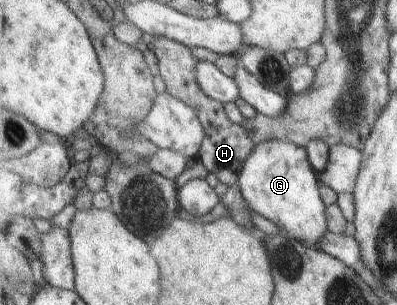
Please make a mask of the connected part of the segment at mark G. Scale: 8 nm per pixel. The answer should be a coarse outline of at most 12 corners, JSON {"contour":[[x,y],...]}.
{"contour":[[258,144],[239,185],[250,208],[319,247],[330,205],[308,148]]}

